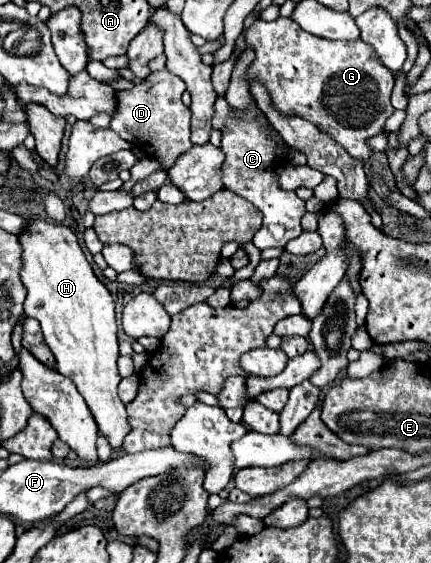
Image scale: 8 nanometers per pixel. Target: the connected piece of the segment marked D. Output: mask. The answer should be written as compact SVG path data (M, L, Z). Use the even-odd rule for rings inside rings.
M168 69L148 75L144 83L138 83L128 91L118 91L118 113L112 117L110 129L128 143L140 145L146 155L162 161L166 169L170 169L174 161L192 147L190 109L182 103L184 91L184 81L172 75Z

